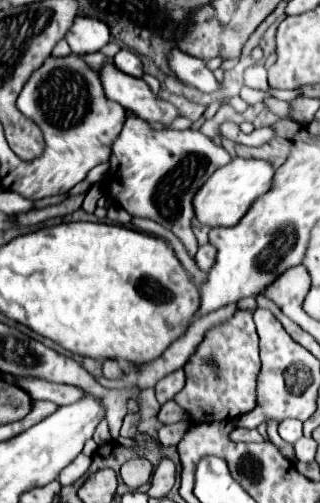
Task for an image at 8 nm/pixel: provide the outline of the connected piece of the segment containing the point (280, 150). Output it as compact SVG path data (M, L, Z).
M271 138L267 144L259 146L259 148L249 148L249 146L235 144L235 152L241 158L261 158L261 160L273 164L275 168L279 168L287 158L289 140L287 138Z

